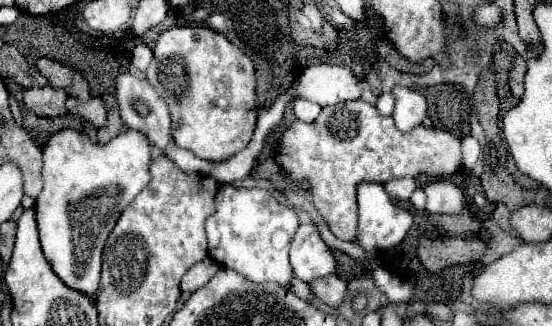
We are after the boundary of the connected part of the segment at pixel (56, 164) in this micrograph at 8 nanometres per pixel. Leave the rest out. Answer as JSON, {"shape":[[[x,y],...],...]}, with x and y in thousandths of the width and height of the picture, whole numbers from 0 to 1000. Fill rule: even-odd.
{"shape":[[[112,396],[91,414],[83,445],[76,451],[76,592],[65,610],[62,647],[65,647],[65,684],[72,709],[72,745],[80,788],[94,813],[98,837],[130,887],[141,887],[167,917],[174,917],[178,856],[181,856],[181,807],[185,807],[185,764],[192,745],[192,727],[207,702],[217,653],[232,635],[232,623],[272,561],[272,439],[268,426],[232,396],[228,408],[217,408],[199,439],[181,445],[167,439],[159,414],[141,408],[134,396]]]}

